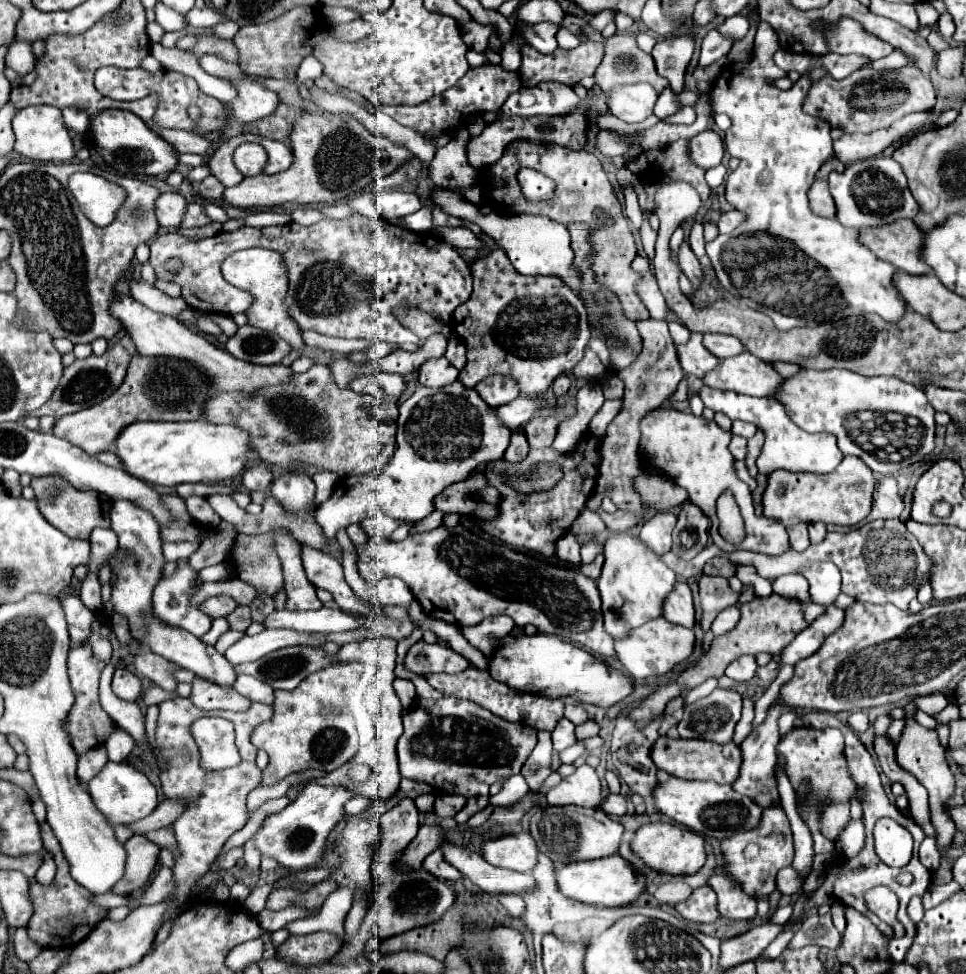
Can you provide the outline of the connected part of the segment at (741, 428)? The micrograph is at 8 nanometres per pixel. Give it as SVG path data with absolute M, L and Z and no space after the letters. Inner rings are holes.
M733 421L733 427L731 427L733 435L739 435L739 437L745 437L745 439L751 439L755 435L755 425L751 423L745 423L745 421Z

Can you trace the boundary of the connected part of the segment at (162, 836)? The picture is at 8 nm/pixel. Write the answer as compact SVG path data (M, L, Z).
M159 829L159 831L151 831L151 833L147 833L147 837L151 839L151 841L155 841L161 849L167 849L167 851L171 851L173 853L173 857L177 857L177 841L175 841L175 835L173 835L173 831L171 829Z

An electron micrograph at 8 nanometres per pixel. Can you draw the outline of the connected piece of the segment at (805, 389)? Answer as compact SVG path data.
M829 369L829 371L799 371L797 375L787 379L787 385L783 385L783 393L779 393L777 397L779 401L783 401L789 417L805 431L815 433L815 431L827 431L833 433L839 441L839 449L843 451L843 455L855 455L859 459L863 459L873 471L879 471L879 465L875 467L873 461L875 457L867 457L867 453L863 453L863 449L859 449L859 445L855 445L845 429L845 409L869 409L875 413L895 413L895 405L899 405L899 413L902 415L911 415L917 417L927 433L927 445L925 451L927 455L935 449L935 409L931 409L925 393L911 385L905 383L897 377L863 377L857 375L853 371L845 371L845 369Z

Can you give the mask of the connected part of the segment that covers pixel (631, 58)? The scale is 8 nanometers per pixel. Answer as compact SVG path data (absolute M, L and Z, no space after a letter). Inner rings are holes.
M613 35L605 41L605 57L595 71L595 81L601 89L649 83L659 93L669 85L667 79L657 75L653 57L637 47L633 35Z

